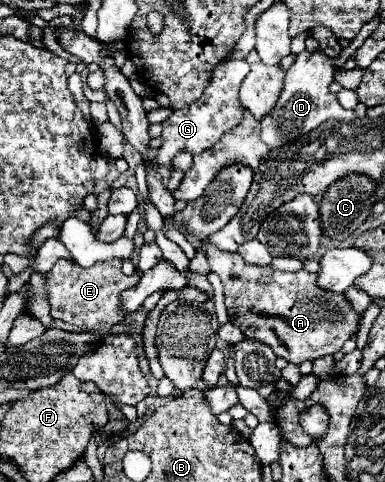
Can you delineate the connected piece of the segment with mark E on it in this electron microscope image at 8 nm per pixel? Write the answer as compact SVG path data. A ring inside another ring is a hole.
M59 259L47 273L51 317L93 331L109 331L113 325L121 323L123 317L119 311L119 293L139 281L137 273L125 275L121 271L121 263L121 259L107 259L97 261L89 269L83 269L69 259Z

